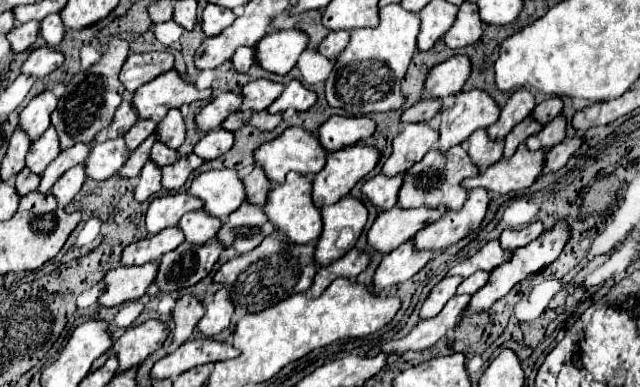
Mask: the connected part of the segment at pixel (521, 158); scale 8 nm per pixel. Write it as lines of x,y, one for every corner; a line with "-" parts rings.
520,144
516,154
510,158
502,158
496,164
488,166
486,172
478,174
476,178
464,180
468,190
472,188
486,188
490,194
508,194
516,190
530,188
538,176
542,174
544,166
544,150
532,152
526,144

